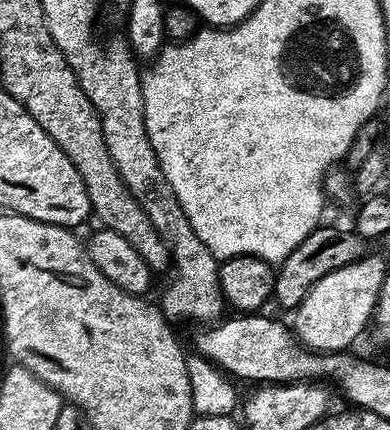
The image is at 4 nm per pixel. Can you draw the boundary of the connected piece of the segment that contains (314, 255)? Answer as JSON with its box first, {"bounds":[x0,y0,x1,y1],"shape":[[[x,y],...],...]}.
{"bounds":[273,224,367,311],"shape":[[[319,224],[318,228],[308,235],[308,239],[304,239],[304,243],[300,243],[300,247],[296,247],[296,251],[292,251],[292,255],[288,255],[288,259],[284,259],[281,265],[277,266],[273,300],[279,301],[287,311],[297,309],[304,295],[308,295],[308,291],[312,291],[312,287],[316,287],[316,283],[324,279],[324,275],[332,275],[332,271],[367,256],[367,238],[354,232],[353,228],[337,229],[334,225],[326,224]]]}

